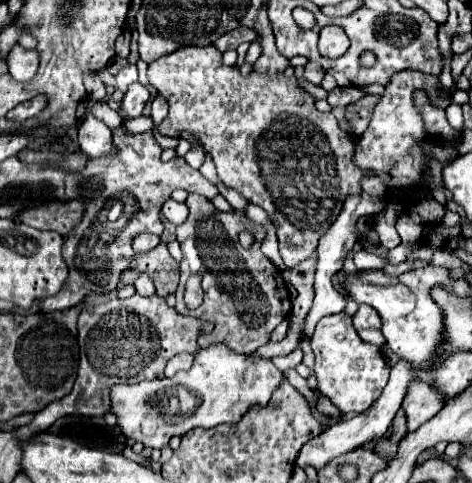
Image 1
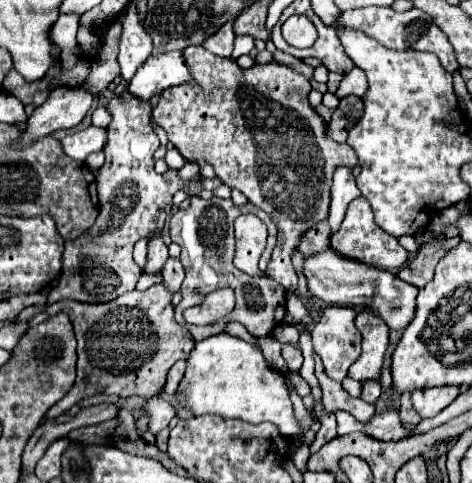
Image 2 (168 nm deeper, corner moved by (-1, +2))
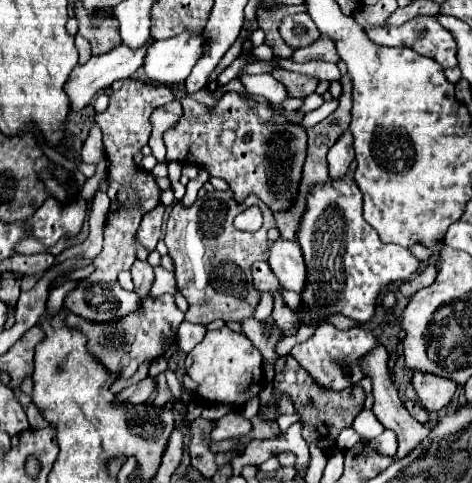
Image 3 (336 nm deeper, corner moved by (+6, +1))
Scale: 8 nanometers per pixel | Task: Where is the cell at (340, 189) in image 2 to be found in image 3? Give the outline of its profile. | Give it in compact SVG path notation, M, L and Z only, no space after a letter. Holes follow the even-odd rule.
M346 131L346 135L342 135L332 149L328 151L328 173L330 179L342 179L348 173L348 167L354 159L354 151L352 151L352 135L350 131Z

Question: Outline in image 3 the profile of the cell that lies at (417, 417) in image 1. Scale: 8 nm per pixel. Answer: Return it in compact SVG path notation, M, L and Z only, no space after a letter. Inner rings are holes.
M420 371L414 373L412 385L420 399L420 405L428 413L444 409L456 393L456 383L452 383L450 379L436 379L436 375L422 375Z

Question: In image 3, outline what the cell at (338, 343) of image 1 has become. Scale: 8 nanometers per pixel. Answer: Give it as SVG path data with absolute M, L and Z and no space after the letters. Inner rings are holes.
M322 323L314 331L314 335L308 341L296 345L290 351L290 355L296 357L296 361L314 377L314 381L320 387L340 391L340 389L352 387L354 383L358 383L362 379L356 363L358 363L360 355L368 353L374 347L374 341L376 341L376 337L372 333L360 329L360 327L352 327L352 329L342 331L342 329L336 329L330 323Z

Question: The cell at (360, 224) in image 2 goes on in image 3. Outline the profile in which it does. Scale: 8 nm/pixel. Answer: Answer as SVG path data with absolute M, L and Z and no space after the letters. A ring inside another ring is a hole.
M350 175L312 189L298 231L298 243L308 261L308 287L302 293L306 309L296 315L300 323L324 321L332 313L342 313L354 321L368 321L374 315L378 293L392 281L410 279L420 267L420 261L408 249L382 243L376 229L364 223L362 195Z

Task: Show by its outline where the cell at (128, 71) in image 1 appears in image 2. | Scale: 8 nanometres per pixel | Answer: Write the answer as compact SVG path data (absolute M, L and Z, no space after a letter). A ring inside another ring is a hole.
M127 6L123 14L117 18L123 26L121 40L119 40L119 64L121 64L121 76L123 80L131 80L135 76L135 70L145 62L145 58L153 50L151 36L147 34L137 6Z

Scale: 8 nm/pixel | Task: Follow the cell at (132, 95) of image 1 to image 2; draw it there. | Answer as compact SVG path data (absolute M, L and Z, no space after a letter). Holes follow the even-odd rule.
M157 52L151 54L137 70L129 82L129 92L137 98L151 100L153 94L179 86L181 82L191 82L191 72L187 70L183 52Z

